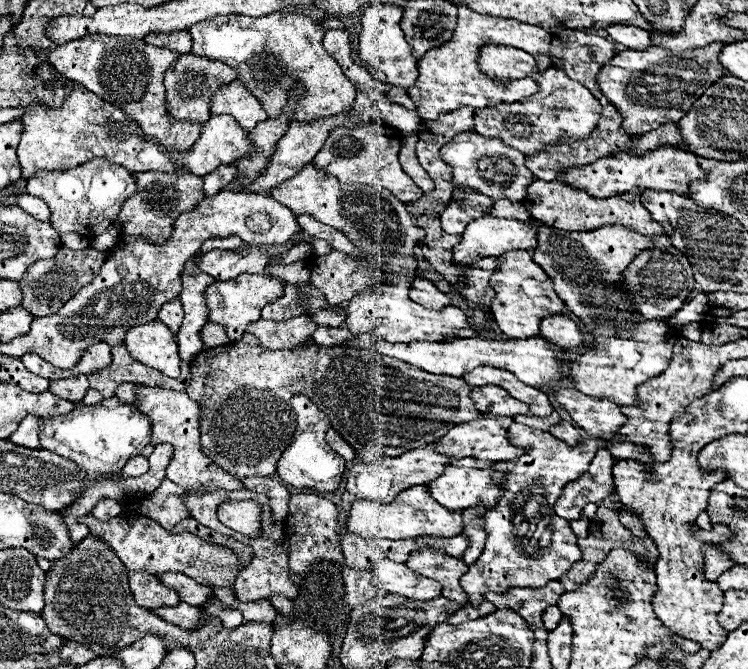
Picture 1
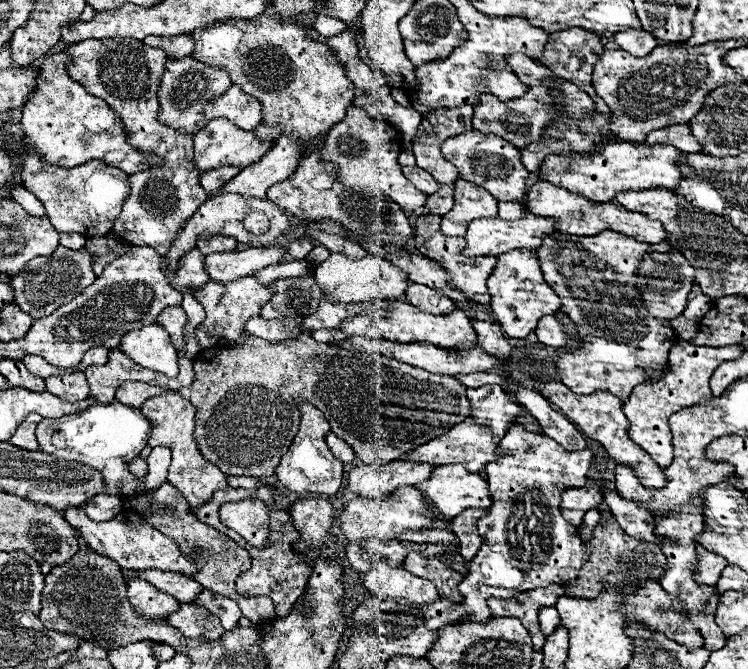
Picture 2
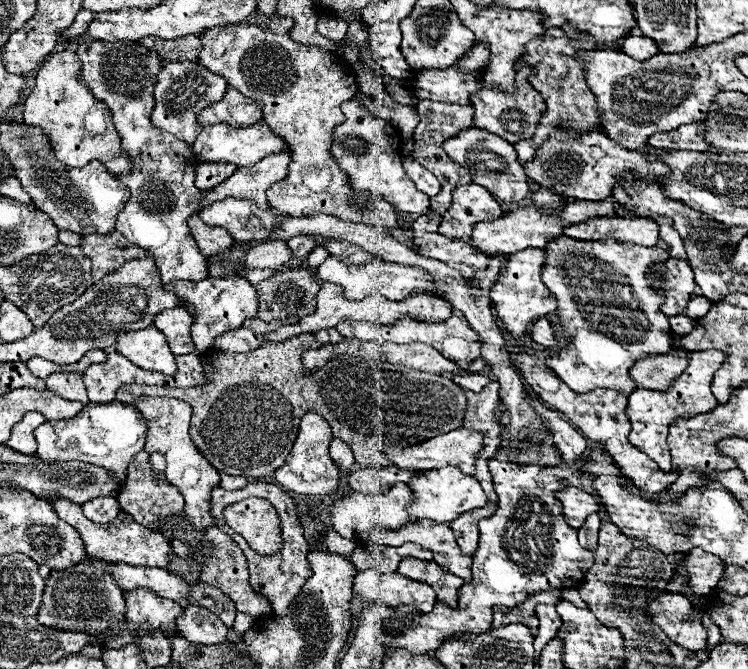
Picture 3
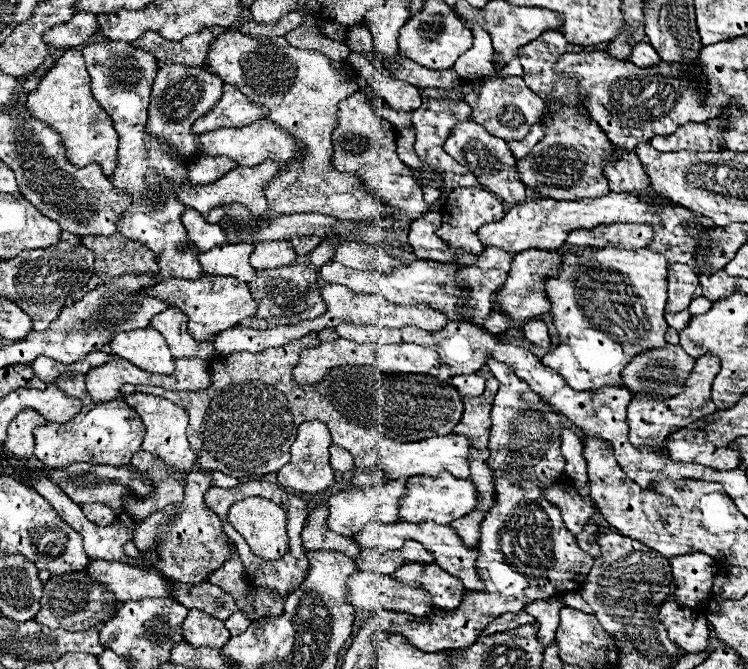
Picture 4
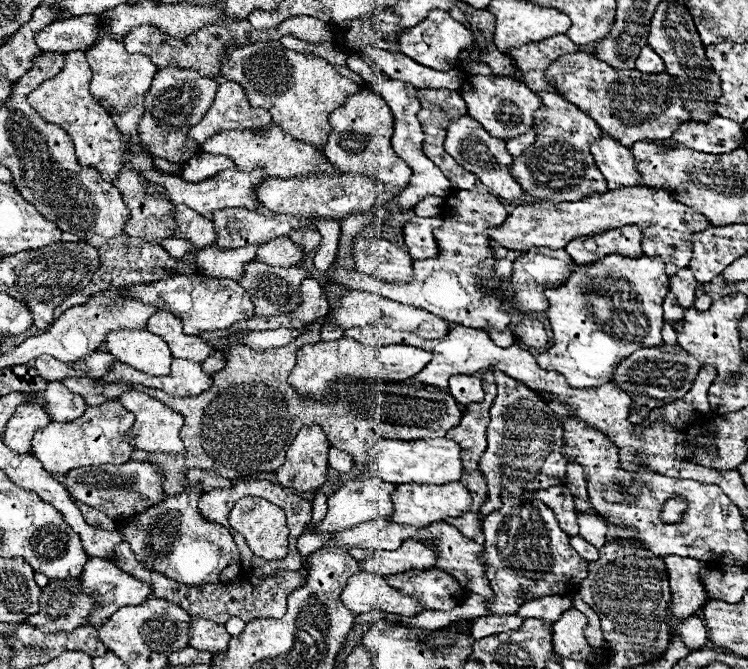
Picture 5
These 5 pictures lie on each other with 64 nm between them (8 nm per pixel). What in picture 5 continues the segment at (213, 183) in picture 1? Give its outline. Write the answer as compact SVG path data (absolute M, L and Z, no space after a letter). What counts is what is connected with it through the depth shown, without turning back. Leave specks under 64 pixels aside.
M198 154L190 158L182 170L182 178L186 182L202 182L214 178L218 172L226 168L236 168L236 164L230 158L216 156L216 154Z

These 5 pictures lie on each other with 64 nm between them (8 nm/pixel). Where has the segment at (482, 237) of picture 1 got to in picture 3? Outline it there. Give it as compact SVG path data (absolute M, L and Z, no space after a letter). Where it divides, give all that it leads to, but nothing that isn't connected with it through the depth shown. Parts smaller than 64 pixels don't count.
M614 198L608 200L598 200L598 202L590 202L590 200L578 200L574 204L568 204L562 214L552 216L552 214L540 214L536 210L536 206L528 204L528 206L520 206L516 210L512 210L510 214L492 220L492 222L476 222L472 226L472 238L470 244L476 252L482 254L514 254L520 252L524 248L544 248L552 238L562 234L564 226L570 226L572 222L584 222L584 218L592 218L592 214L628 214L628 216L636 216L628 210L618 212L620 204L616 204Z

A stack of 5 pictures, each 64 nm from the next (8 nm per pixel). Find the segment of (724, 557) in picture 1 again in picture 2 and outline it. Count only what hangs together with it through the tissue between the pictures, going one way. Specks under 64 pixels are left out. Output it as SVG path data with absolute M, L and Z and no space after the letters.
M700 544L696 546L696 552L700 554L700 568L696 570L696 580L704 582L708 586L714 586L718 582L718 578L720 578L720 572L728 566L726 558L722 558L722 556L706 550Z

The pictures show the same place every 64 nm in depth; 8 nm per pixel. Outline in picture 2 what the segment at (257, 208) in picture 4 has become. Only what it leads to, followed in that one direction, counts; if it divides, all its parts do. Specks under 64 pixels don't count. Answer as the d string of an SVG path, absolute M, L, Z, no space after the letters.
M280 136L276 146L256 164L242 168L242 172L224 184L218 192L234 192L254 198L266 198L266 190L280 180L286 180L296 172L300 164L300 156L306 152L306 144L292 140L290 136Z

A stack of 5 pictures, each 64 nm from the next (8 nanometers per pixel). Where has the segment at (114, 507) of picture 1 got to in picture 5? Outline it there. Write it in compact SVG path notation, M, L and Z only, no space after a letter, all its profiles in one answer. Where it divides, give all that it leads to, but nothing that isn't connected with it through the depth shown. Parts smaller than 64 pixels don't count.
M76 502L76 506L78 506L78 510L84 514L84 518L86 518L86 522L88 522L90 526L104 528L104 530L114 530L116 522L114 522L112 518L108 518L102 510L96 510L96 508L86 506L86 504L80 504L80 502Z

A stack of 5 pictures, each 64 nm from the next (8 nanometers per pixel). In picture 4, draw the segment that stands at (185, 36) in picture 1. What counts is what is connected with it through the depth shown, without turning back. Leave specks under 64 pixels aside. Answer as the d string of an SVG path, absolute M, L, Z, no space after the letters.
M208 28L190 34L188 38L178 42L166 42L158 34L144 34L144 38L138 38L136 42L132 42L132 46L148 50L162 64L188 64L188 66L206 68L208 42L212 42L212 38L220 34L220 30L224 28Z

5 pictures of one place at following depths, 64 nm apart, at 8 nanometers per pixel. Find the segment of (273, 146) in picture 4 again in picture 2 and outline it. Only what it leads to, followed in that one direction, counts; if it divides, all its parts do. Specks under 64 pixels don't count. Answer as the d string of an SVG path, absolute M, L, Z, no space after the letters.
M212 118L196 134L196 154L192 158L192 164L196 166L196 170L200 174L208 172L208 170L214 170L214 168L220 168L220 166L246 168L246 166L258 162L274 144L276 142L260 142L256 138L256 130L242 130L226 118Z

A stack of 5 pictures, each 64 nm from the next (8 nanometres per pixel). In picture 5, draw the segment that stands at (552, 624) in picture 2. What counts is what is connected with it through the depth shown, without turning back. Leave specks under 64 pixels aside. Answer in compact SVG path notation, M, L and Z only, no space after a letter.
M552 596L552 598L538 598L538 600L530 600L530 602L526 602L518 612L520 612L520 616L524 616L524 618L530 618L530 616L534 616L534 618L538 618L538 620L544 620L548 626L552 626L556 620L558 620L558 616L564 612L564 610L568 610L568 608L572 608L572 600L570 600L570 596Z

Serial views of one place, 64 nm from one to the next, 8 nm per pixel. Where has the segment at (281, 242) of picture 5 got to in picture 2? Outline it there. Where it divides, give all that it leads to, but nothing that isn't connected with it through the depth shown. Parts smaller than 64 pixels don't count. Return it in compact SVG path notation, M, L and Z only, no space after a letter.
M258 246L258 248L246 248L240 252L228 252L228 254L208 254L204 258L204 268L216 282L232 282L242 276L252 276L260 272L266 266L278 264L286 254L286 248L276 246Z

